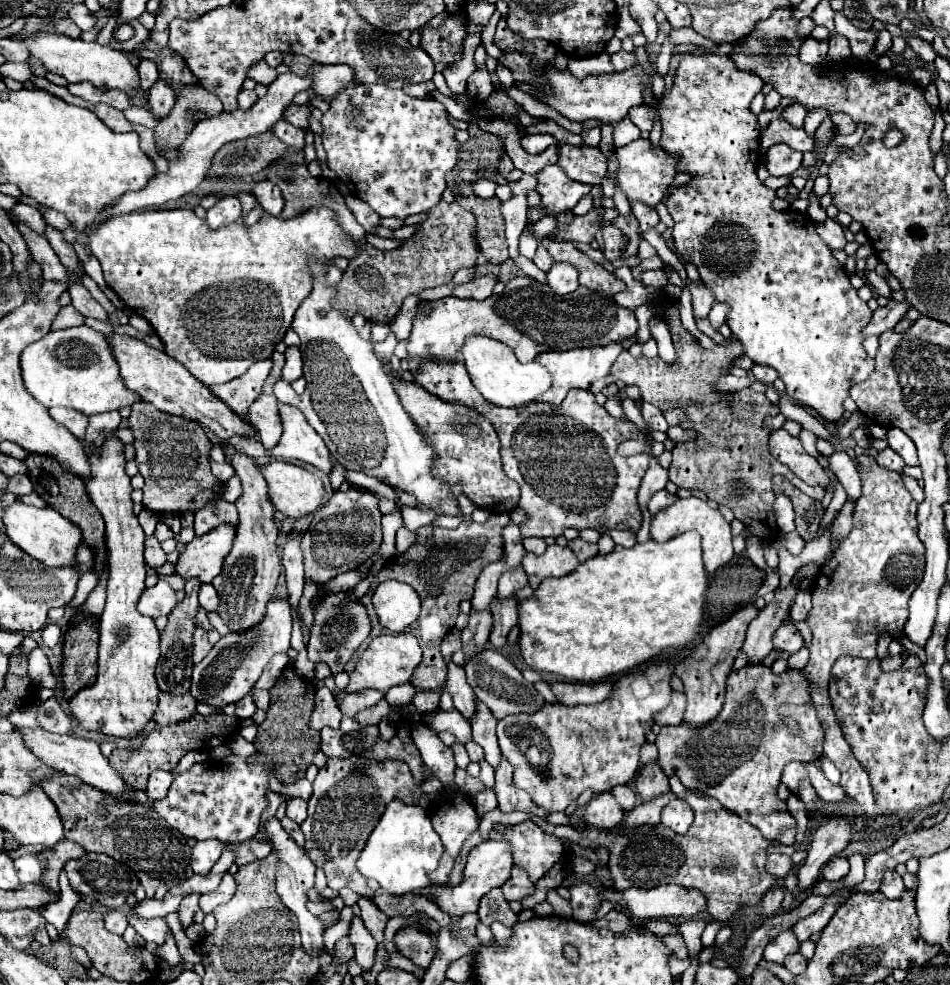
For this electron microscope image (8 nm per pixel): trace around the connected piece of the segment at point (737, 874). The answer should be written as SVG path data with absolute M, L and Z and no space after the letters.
M686 794L685 801L693 808L694 822L687 834L675 834L673 830L667 830L663 824L643 830L631 830L631 834L619 834L619 828L613 832L605 830L575 830L570 825L553 825L537 816L533 816L533 822L543 828L547 833L561 838L569 838L573 842L579 842L581 846L607 846L609 848L609 872L615 890L625 890L627 886L657 886L657 884L677 884L683 888L697 888L707 898L707 908L713 920L727 922L741 906L757 906L763 898L763 894L777 886L777 878L765 870L767 860L767 848L771 840L765 840L761 832L747 824L743 818L739 818L735 812L721 806L715 798L701 800L693 794Z

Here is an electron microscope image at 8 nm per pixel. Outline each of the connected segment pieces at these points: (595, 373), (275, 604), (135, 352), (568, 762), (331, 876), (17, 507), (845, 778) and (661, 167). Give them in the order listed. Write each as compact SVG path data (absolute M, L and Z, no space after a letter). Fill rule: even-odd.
M609 342L607 346L595 346L595 348L573 348L573 350L565 350L565 352L543 352L537 356L539 362L543 362L543 366L547 366L547 370L551 370L553 376L553 384L551 388L543 394L543 398L537 398L541 402L551 402L551 404L561 404L563 398L567 396L569 390L573 388L581 388L581 390L589 390L593 380L605 378L611 372L613 362L617 360L617 356L623 352L623 342Z
M277 598L267 604L267 612L263 620L251 626L251 630L229 632L221 636L221 640L213 646L207 658L193 668L193 680L191 680L193 698L217 708L223 708L231 702L241 700L259 680L259 676L263 674L271 658L275 654L287 654L287 650L291 648L289 646L291 626L293 626L293 618L291 618L289 604L287 600Z
M115 332L109 334L107 340L109 340L109 348L119 364L121 378L123 378L125 386L129 390L137 392L143 402L153 404L161 412L201 422L203 426L211 428L215 432L215 436L223 442L227 442L235 434L243 436L243 434L255 432L251 424L247 424L239 416L235 416L235 412L229 410L227 404L223 404L219 398L215 398L215 394L211 394L211 390L207 386L203 386L203 382L199 382L195 376L191 376L183 364L179 364L177 360L167 356L163 350L151 348L143 340L129 338L125 334L115 334Z
M649 666L621 676L611 690L611 698L593 706L563 706L545 704L535 714L511 714L497 722L497 738L503 756L513 766L513 782L525 790L533 804L547 810L565 810L573 798L591 788L595 794L611 792L619 784L627 784L639 768L639 752L647 742L647 732L653 728L653 714L667 708L671 700L669 680L673 668ZM515 726L531 726L541 730L549 740L551 754L545 768L531 766L515 744Z
M363 754L347 760L327 758L327 764L319 768L313 782L309 816L301 824L301 830L305 834L305 850L315 866L325 872L329 888L341 890L347 886L361 896L373 896L367 888L367 878L357 870L355 862L387 804L393 798L415 804L421 796L421 784L413 778L409 766L399 760L371 760L363 758Z
M15 500L11 506L3 508L3 524L7 536L13 544L23 548L29 556L43 562L45 566L73 566L75 564L75 550L81 542L79 528L75 528L67 518L63 518L53 508L37 508Z
M871 466L867 470L859 468L859 476L863 482L863 492L859 500L855 502L855 518L853 518L853 530L847 538L839 542L839 546L833 550L831 558L821 566L815 588L813 588L813 608L807 616L807 624L811 628L811 658L809 664L805 666L809 674L809 682L813 688L813 702L817 708L817 714L825 726L825 756L829 756L835 766L841 770L841 786L851 796L857 804L859 810L863 812L863 820L871 820L877 816L877 802L869 784L869 772L863 768L863 764L853 756L851 746L843 738L843 730L839 728L835 720L835 712L827 694L827 682L829 682L829 672L835 664L837 658L841 656L859 656L873 660L877 656L877 642L883 634L897 638L903 632L903 626L907 622L907 600L911 598L911 592L915 586L919 586L925 570L923 562L923 544L919 542L919 536L915 534L915 506L917 502L911 498L911 494L905 490L901 482L901 474L881 468L881 466Z
M637 138L629 142L627 146L615 148L615 156L619 160L619 170L617 170L617 186L625 192L629 202L643 202L647 206L657 206L665 194L669 184L673 182L673 176L677 174L675 170L675 158L663 152L661 146L653 146L649 140Z

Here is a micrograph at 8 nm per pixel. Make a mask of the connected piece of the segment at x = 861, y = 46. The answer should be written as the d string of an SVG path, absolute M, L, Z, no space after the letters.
M841 12L834 18L835 33L849 40L852 55L863 59L873 49L878 31L866 31L855 27Z

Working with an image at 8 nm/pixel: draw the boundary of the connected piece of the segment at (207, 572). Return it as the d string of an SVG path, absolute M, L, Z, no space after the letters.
M221 524L209 534L195 538L187 544L185 552L179 554L175 572L183 578L197 576L201 582L211 582L223 566L223 558L229 554L235 538L231 524Z

